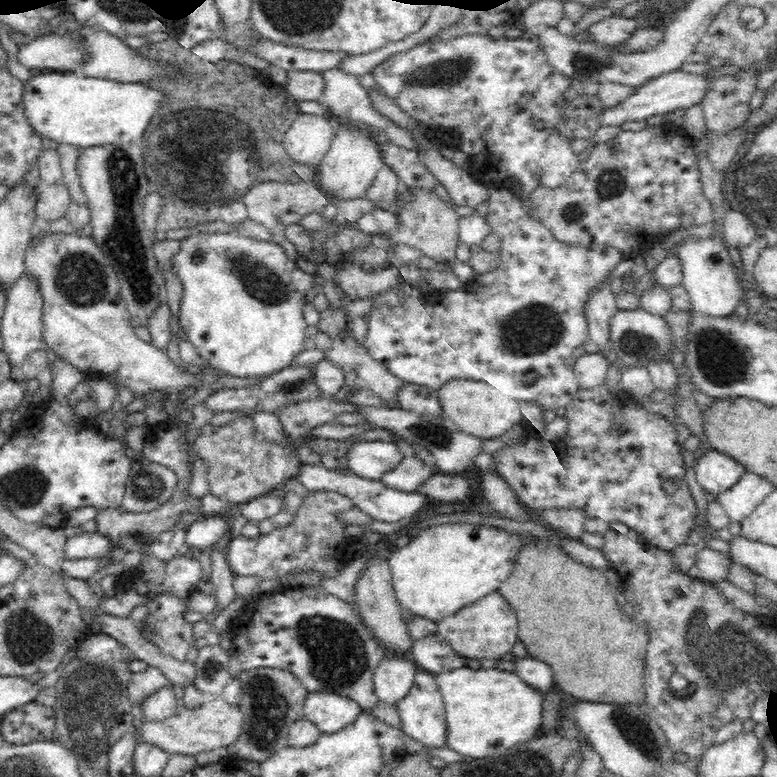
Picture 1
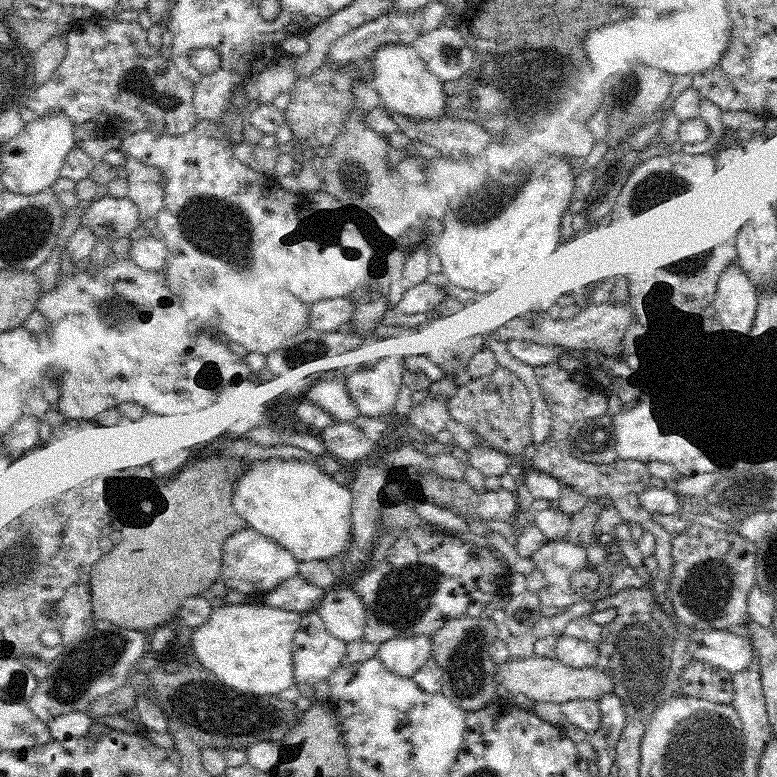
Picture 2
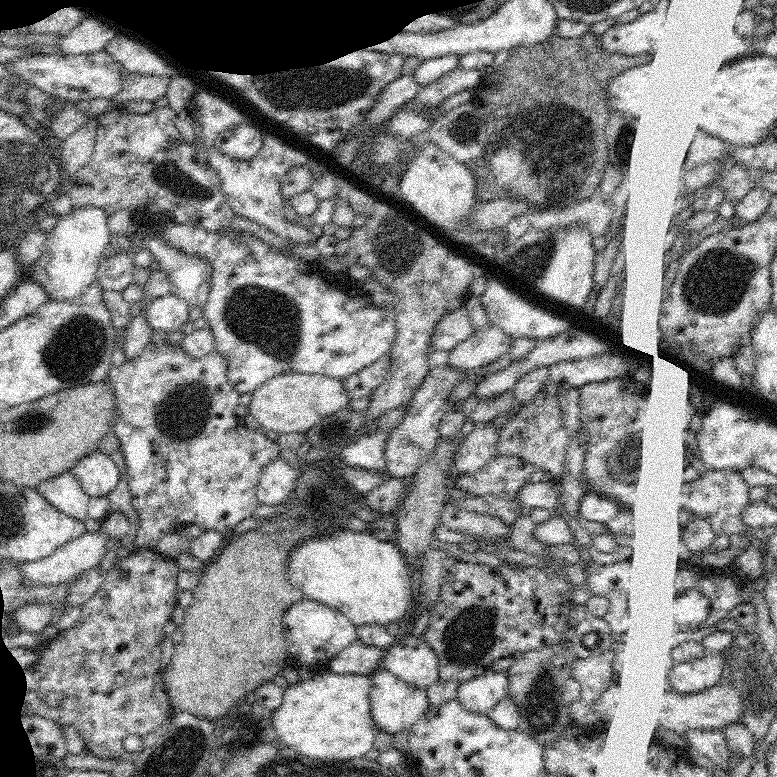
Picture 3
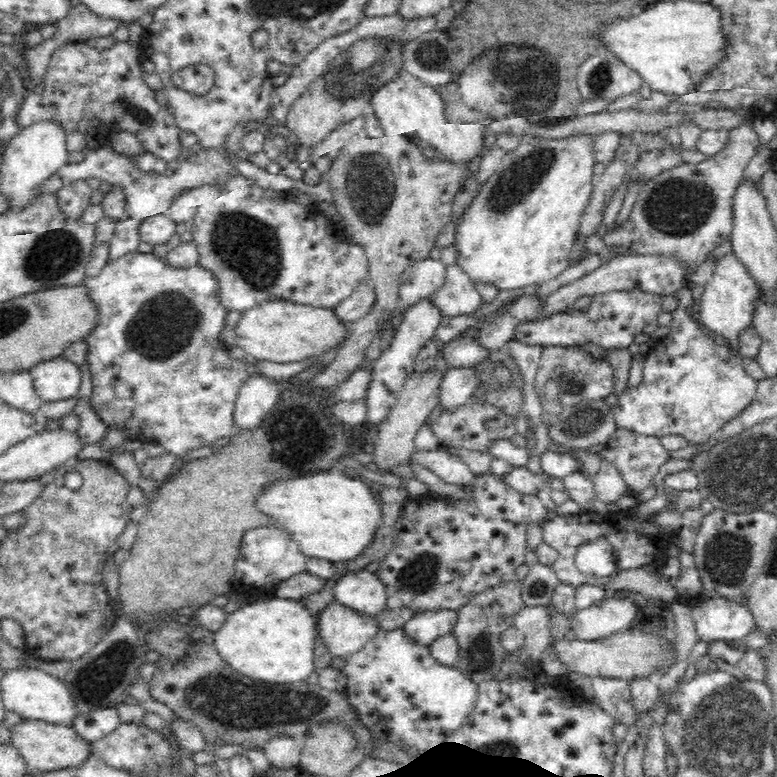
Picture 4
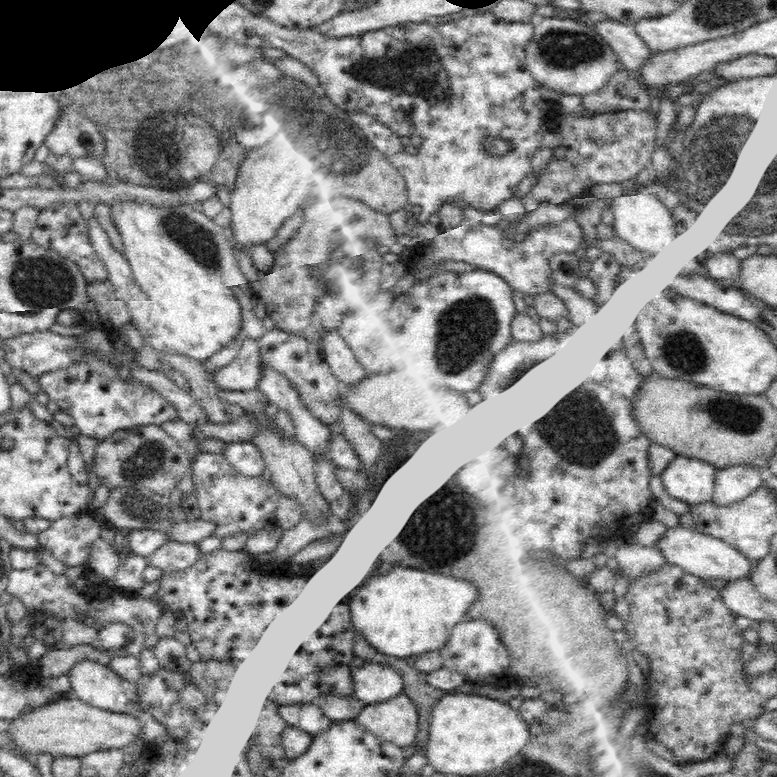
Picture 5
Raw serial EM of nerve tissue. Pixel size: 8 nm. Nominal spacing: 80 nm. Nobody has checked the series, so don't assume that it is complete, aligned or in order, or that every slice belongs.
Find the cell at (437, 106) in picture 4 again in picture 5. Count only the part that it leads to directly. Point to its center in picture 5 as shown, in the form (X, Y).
(271, 181)

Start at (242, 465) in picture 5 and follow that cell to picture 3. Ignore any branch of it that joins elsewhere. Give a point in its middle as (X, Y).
(479, 449)

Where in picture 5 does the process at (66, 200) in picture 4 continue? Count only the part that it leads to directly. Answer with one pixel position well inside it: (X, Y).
(604, 272)

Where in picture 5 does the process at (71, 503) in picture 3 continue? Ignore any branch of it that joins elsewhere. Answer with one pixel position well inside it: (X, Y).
(734, 484)

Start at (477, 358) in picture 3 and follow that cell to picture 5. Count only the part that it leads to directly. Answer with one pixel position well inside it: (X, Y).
(242, 375)

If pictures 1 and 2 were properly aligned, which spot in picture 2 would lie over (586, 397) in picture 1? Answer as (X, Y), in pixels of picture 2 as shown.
(149, 287)

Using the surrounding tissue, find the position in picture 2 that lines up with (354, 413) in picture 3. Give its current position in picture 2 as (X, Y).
(326, 341)

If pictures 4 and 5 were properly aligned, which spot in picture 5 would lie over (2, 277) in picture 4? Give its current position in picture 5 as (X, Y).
(737, 373)

